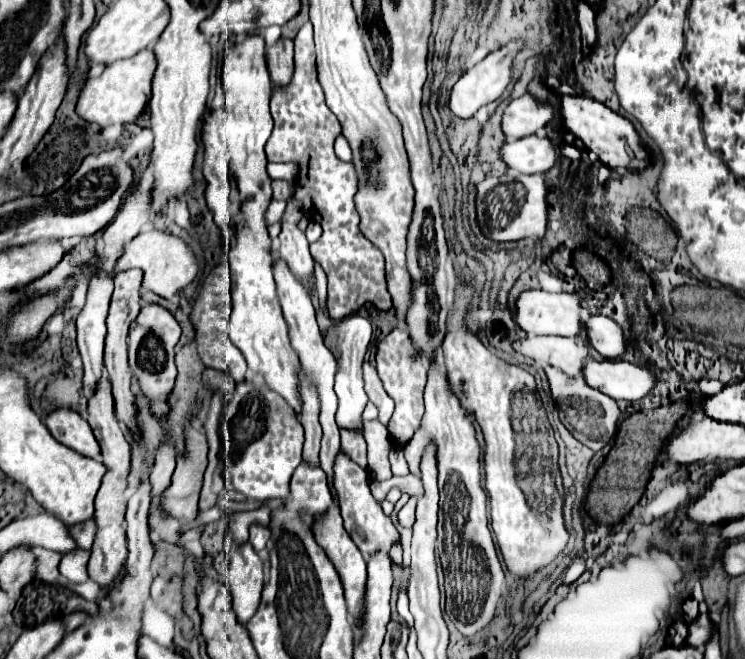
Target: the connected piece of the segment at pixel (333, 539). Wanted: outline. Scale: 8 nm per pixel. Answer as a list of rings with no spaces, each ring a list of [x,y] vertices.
[[[336,492],[334,494],[334,508],[316,520],[314,524],[314,534],[316,534],[316,540],[318,544],[326,550],[326,554],[330,556],[332,564],[336,566],[340,578],[342,578],[342,584],[344,584],[344,596],[346,596],[346,604],[348,604],[348,610],[350,614],[354,616],[354,620],[358,622],[360,616],[362,616],[362,604],[364,604],[364,588],[366,588],[366,562],[362,558],[362,554],[358,552],[356,544],[350,540],[350,536],[346,534],[344,526],[342,526],[342,516],[340,516],[340,508],[338,508],[338,500],[336,500]]]

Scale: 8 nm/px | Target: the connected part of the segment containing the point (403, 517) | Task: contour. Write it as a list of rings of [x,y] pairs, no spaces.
[[[410,496],[410,500],[406,502],[406,506],[398,512],[400,524],[404,528],[412,528],[412,524],[414,524],[414,508],[416,508],[416,496]]]

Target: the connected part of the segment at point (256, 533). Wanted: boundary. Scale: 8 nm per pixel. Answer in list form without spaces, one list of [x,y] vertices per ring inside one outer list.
[[[250,524],[250,544],[254,550],[262,550],[270,538],[270,530],[260,524]]]

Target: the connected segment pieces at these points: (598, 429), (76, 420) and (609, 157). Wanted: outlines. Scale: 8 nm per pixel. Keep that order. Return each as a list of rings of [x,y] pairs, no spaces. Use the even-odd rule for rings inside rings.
[[[544,366],[548,384],[550,384],[550,392],[552,392],[552,400],[556,402],[560,416],[562,416],[562,424],[568,428],[568,432],[582,442],[584,446],[588,446],[590,450],[602,450],[616,434],[618,428],[618,416],[622,414],[616,406],[616,402],[612,398],[608,398],[606,394],[590,388],[582,376],[578,378],[570,378],[564,372],[552,368],[552,366]]]
[[[56,408],[44,418],[44,424],[56,440],[60,440],[68,448],[74,448],[78,454],[88,458],[96,458],[100,454],[90,424],[82,420],[76,410]]]
[[[562,94],[560,116],[562,116],[562,124],[574,136],[578,136],[584,142],[584,146],[590,152],[594,152],[598,156],[598,160],[604,162],[606,166],[610,166],[610,168],[622,166],[628,170],[646,168],[648,152],[642,148],[634,126],[626,118],[618,116],[616,112],[612,112],[610,108],[600,104],[598,100],[594,100],[590,96],[566,96],[566,94]]]

